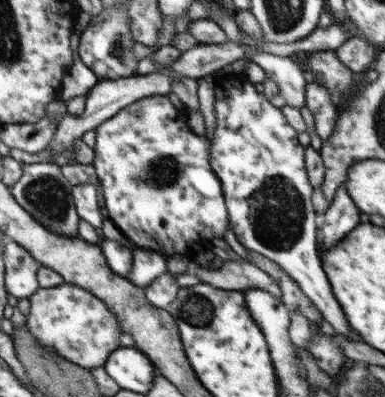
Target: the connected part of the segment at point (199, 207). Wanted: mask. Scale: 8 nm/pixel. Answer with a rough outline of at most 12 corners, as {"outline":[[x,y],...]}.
{"outline":[[167,95],[92,132],[108,217],[139,248],[223,238],[212,145]]}

